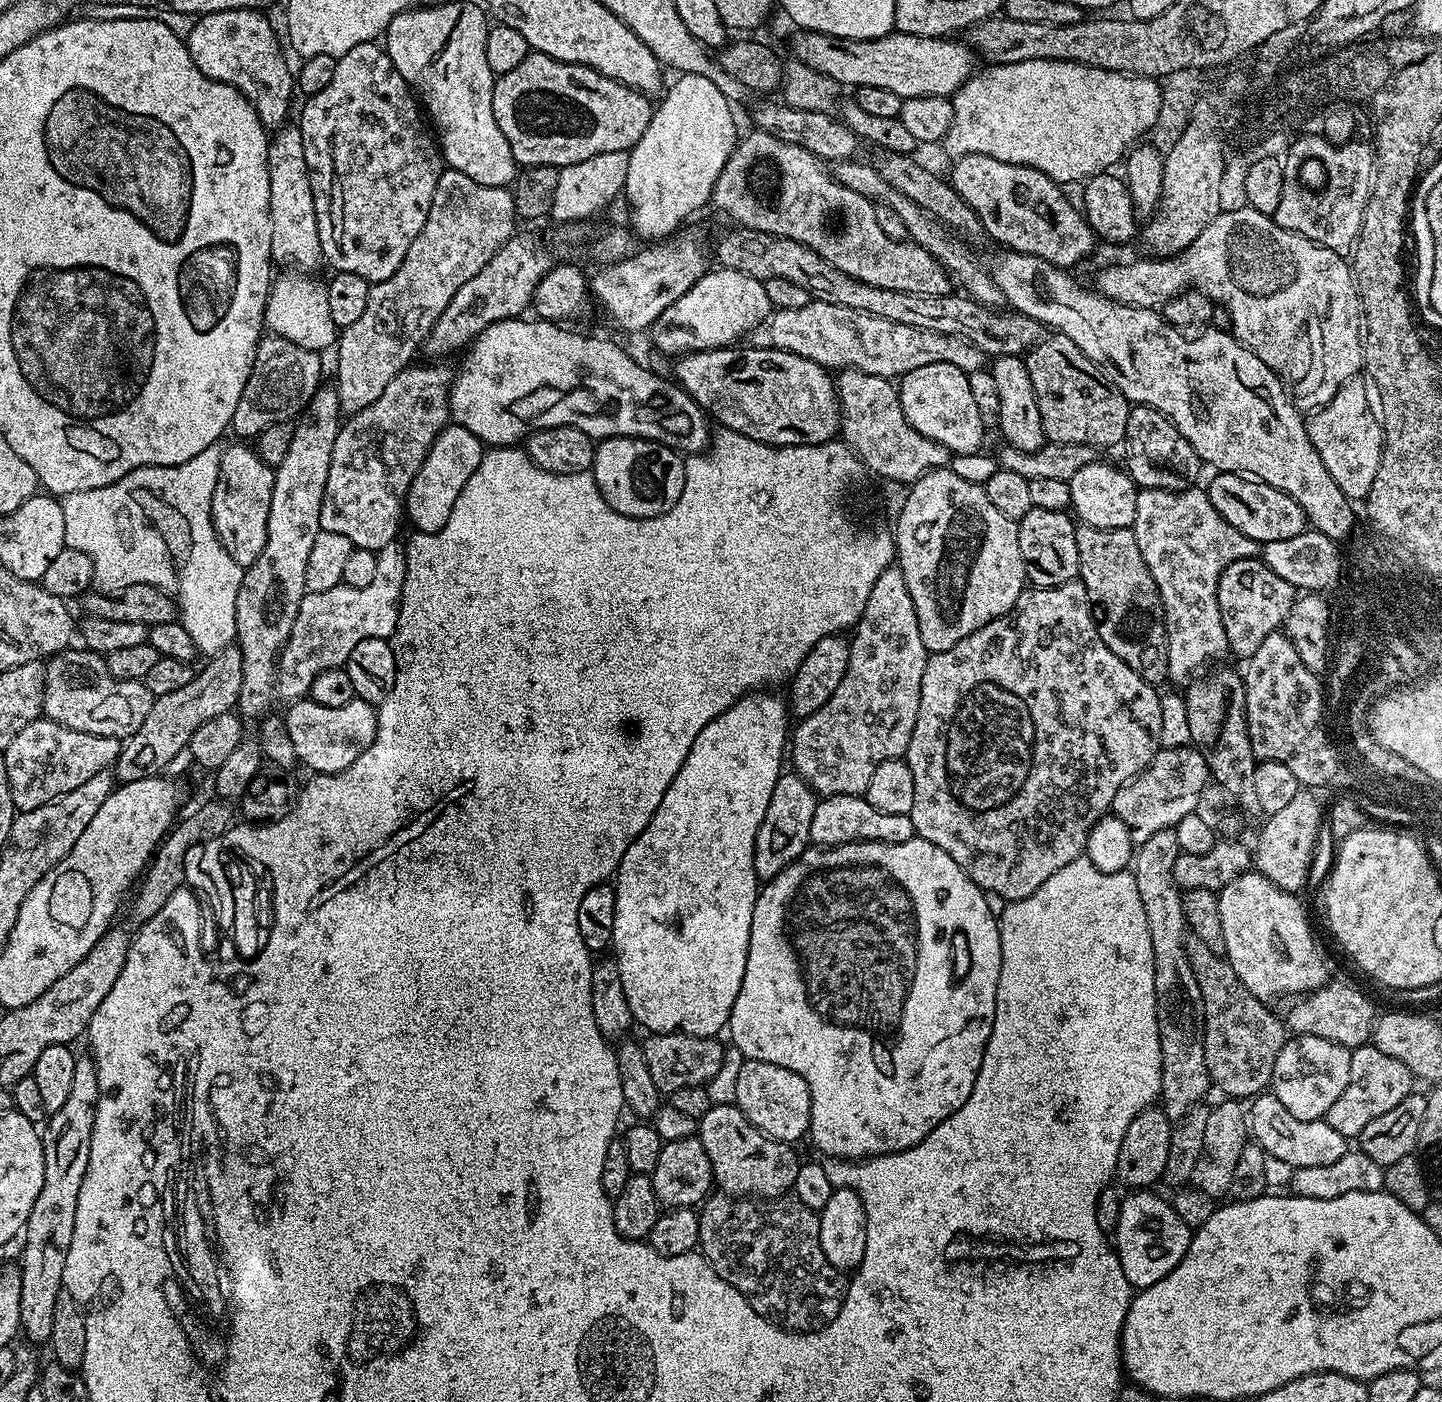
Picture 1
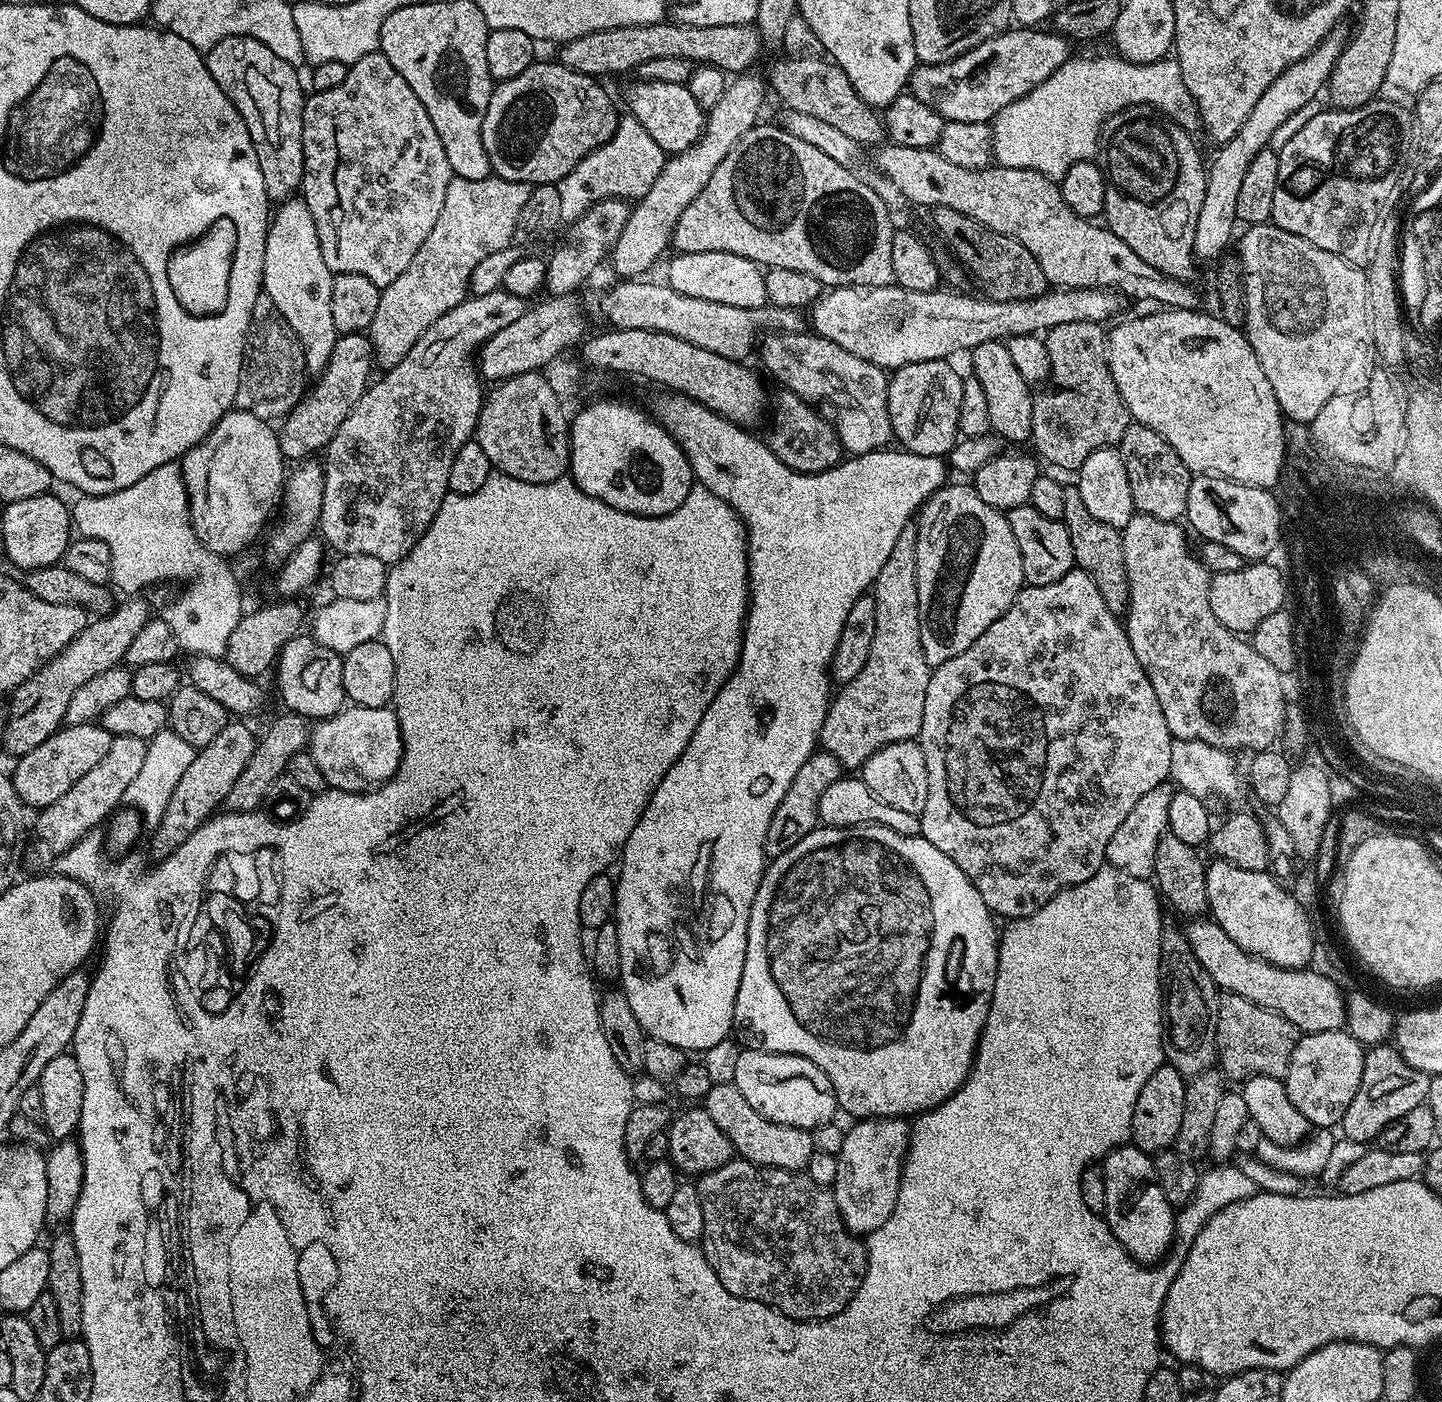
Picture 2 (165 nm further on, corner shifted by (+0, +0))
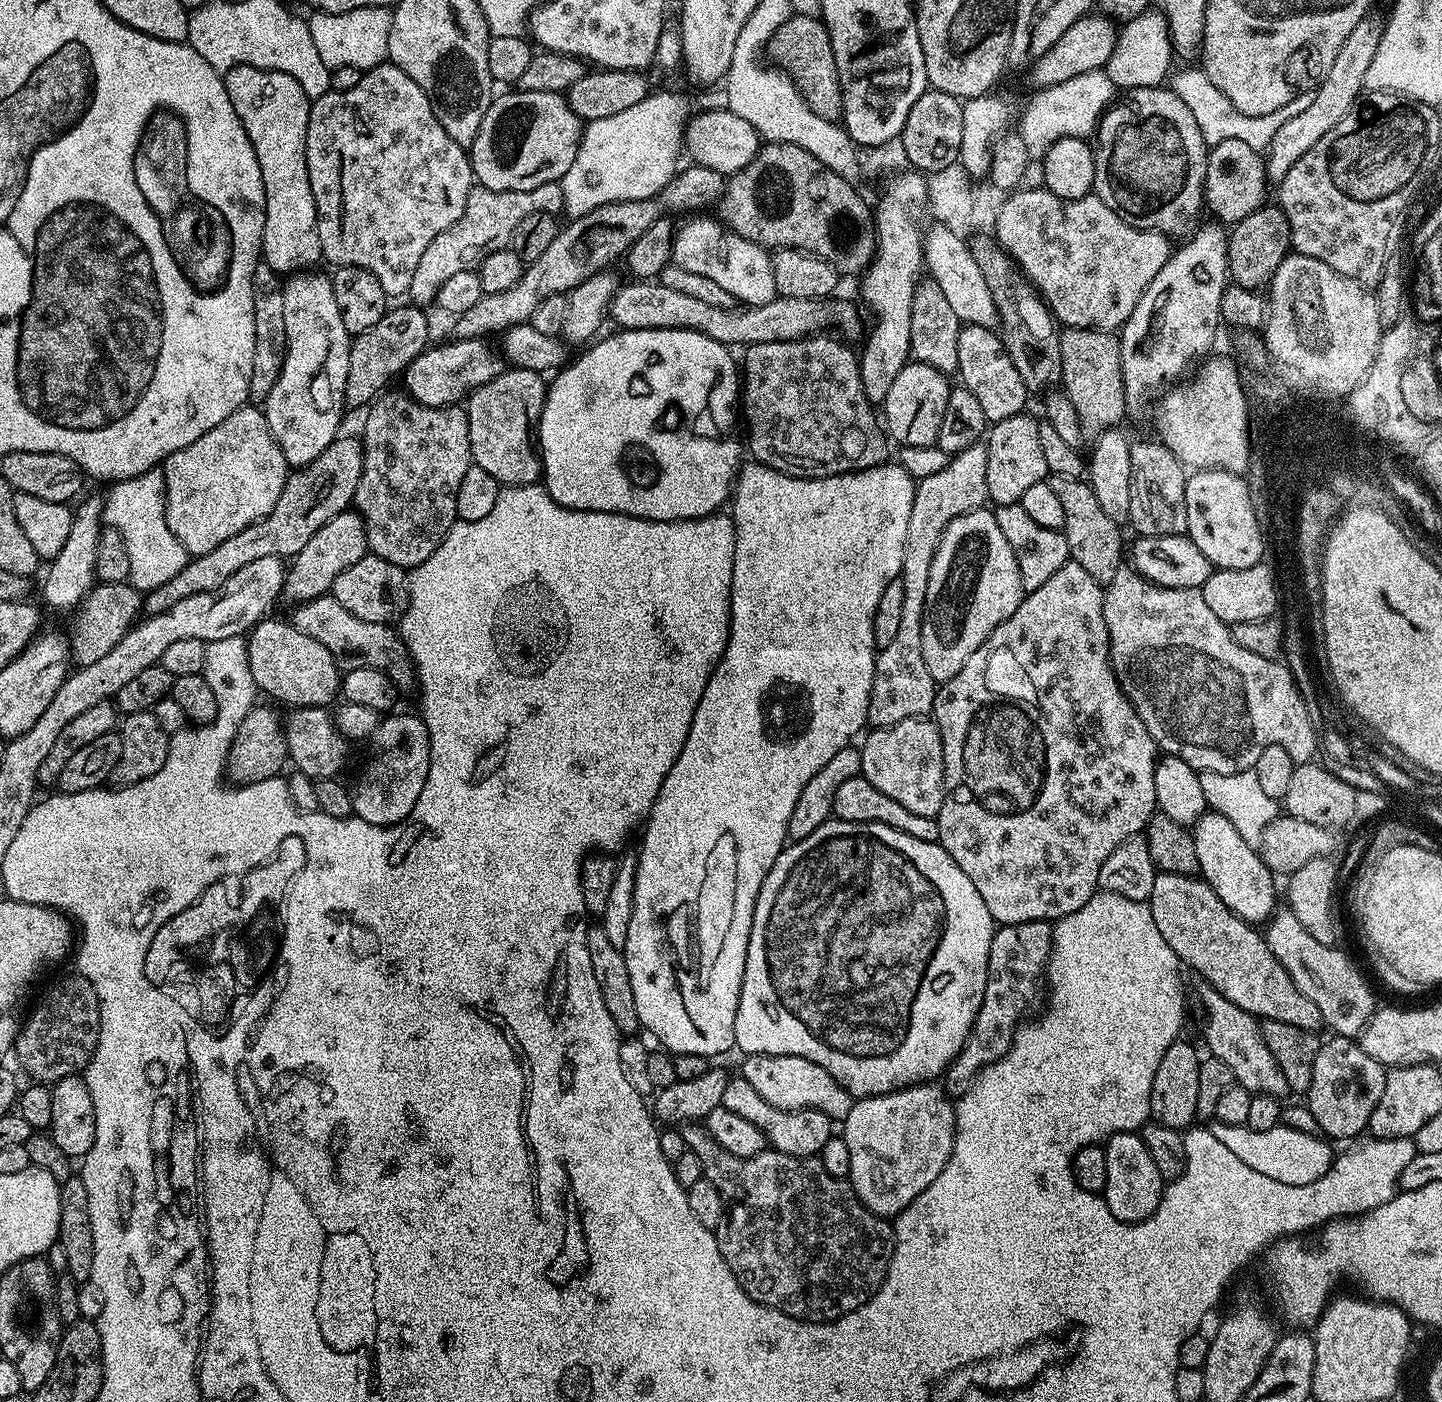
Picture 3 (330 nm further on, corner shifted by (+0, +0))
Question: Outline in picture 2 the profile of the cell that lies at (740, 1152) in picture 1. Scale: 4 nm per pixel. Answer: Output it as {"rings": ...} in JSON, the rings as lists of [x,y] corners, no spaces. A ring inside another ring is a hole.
{"rings":[[[733,1083],[713,1084],[710,1094],[706,1098],[706,1107],[710,1118],[714,1118],[714,1122],[718,1122],[718,1130],[722,1130],[726,1134],[726,1138],[732,1140],[732,1147],[737,1157],[746,1158],[751,1164],[763,1164],[791,1172],[805,1171],[810,1162],[810,1154],[814,1151],[813,1133],[811,1131],[794,1126],[771,1124],[766,1118],[762,1118],[762,1114],[758,1114],[758,1110],[754,1110],[754,1106],[750,1106],[750,1102],[746,1102],[746,1098],[742,1098],[742,1094],[738,1094]]]}

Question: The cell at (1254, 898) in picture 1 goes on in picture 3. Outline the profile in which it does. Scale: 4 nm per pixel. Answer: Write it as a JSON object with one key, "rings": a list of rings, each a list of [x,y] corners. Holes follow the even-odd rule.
{"rings":[[[1214,811],[1204,812],[1191,829],[1194,850],[1198,854],[1198,872],[1202,879],[1212,887],[1214,894],[1238,918],[1247,924],[1260,926],[1276,911],[1277,877],[1266,866],[1259,851],[1234,830],[1233,824],[1222,814]]]}

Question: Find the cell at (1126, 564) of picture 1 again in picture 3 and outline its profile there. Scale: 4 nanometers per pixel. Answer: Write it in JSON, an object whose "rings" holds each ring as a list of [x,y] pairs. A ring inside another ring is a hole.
{"rings":[[[1052,474],[1047,477],[1047,481],[1050,490],[1054,490],[1054,494],[1058,494],[1058,499],[1062,502],[1064,515],[1062,531],[1068,543],[1069,557],[1074,562],[1078,562],[1082,570],[1092,573],[1097,578],[1111,577],[1112,573],[1122,567],[1122,560],[1120,560],[1121,525],[1112,520],[1102,510],[1102,506],[1098,506],[1098,500],[1094,498],[1094,490],[1087,479]]]}

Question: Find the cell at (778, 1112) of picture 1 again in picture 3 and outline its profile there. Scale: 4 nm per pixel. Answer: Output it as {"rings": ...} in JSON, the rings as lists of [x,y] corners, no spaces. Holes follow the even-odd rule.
{"rings":[[[748,1054],[743,1057],[744,1065],[738,1068],[739,1075],[746,1078],[750,1086],[766,1102],[770,1102],[772,1108],[782,1110],[802,1110],[803,1108],[813,1108],[822,1110],[829,1121],[843,1122],[850,1114],[854,1098],[843,1088],[818,1062],[810,1062],[806,1058],[797,1056],[758,1056]]]}

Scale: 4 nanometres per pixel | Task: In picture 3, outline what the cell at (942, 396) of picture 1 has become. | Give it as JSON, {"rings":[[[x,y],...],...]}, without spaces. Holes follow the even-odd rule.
{"rings":[[[909,362],[902,370],[898,370],[898,378],[890,382],[890,388],[886,390],[886,398],[882,405],[882,424],[887,435],[893,441],[897,440],[900,446],[930,446],[936,443],[938,438],[938,426],[942,426],[942,414],[946,412],[946,402],[950,391],[949,377],[939,372],[932,366]]]}

